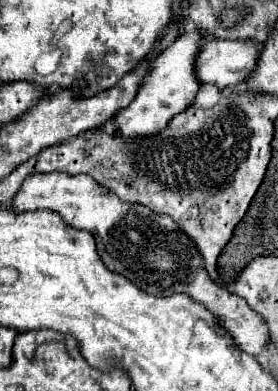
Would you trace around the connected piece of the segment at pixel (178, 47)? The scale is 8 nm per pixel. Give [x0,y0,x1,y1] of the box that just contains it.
[114,31,204,139]

